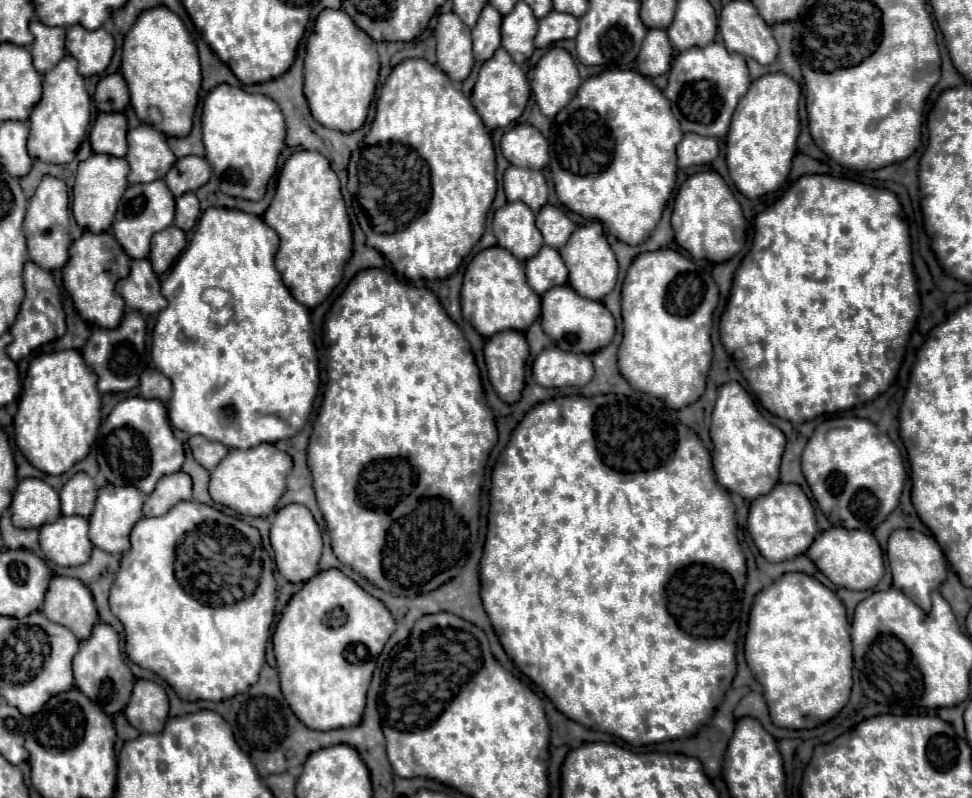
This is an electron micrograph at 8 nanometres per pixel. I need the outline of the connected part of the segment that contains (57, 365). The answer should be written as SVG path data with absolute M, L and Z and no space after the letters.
M61 350L37 356L27 370L23 394L19 400L19 410L15 416L15 444L25 454L25 458L45 474L63 474L75 462L83 460L95 438L101 424L101 396L97 392L97 374L85 364L79 350Z

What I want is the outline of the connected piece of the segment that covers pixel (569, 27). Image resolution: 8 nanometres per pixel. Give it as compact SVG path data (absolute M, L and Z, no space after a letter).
M551 10L545 18L539 20L539 32L535 36L535 46L547 48L553 42L575 38L577 36L577 22L579 20L571 14Z

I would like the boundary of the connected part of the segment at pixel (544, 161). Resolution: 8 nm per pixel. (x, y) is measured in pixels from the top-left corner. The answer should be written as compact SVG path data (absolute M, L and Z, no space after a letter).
M517 124L501 138L501 152L513 166L543 170L549 164L547 148L549 144L543 134L529 124Z

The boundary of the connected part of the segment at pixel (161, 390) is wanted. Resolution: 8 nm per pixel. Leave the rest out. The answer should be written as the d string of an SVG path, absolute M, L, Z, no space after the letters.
M145 370L145 374L141 374L139 390L143 398L157 398L161 402L167 402L171 398L171 382L159 370Z

